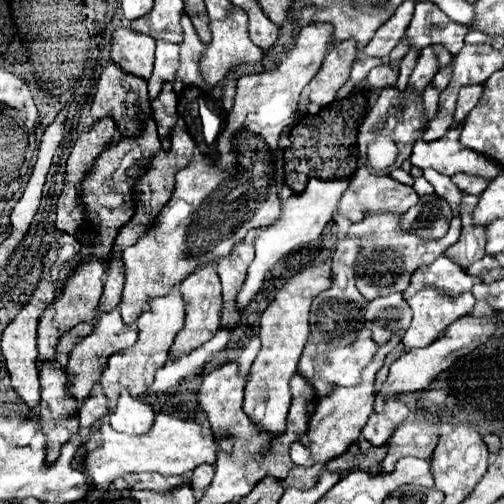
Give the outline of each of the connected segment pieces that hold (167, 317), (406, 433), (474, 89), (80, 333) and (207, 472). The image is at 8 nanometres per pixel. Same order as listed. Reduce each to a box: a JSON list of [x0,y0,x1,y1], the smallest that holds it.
[[101,286,185,412],[383,422,439,472],[455,86,483,124],[57,322,93,356],[191,464,213,496]]

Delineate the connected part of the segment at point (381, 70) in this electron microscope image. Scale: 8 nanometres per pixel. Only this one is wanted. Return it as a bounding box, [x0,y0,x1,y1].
[367,62,399,92]

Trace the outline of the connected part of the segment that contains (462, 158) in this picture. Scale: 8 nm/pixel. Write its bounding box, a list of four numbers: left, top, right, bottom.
[409,124,501,180]

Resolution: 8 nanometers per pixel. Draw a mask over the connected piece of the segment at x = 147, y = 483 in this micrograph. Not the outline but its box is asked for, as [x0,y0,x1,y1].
[115,474,187,492]

